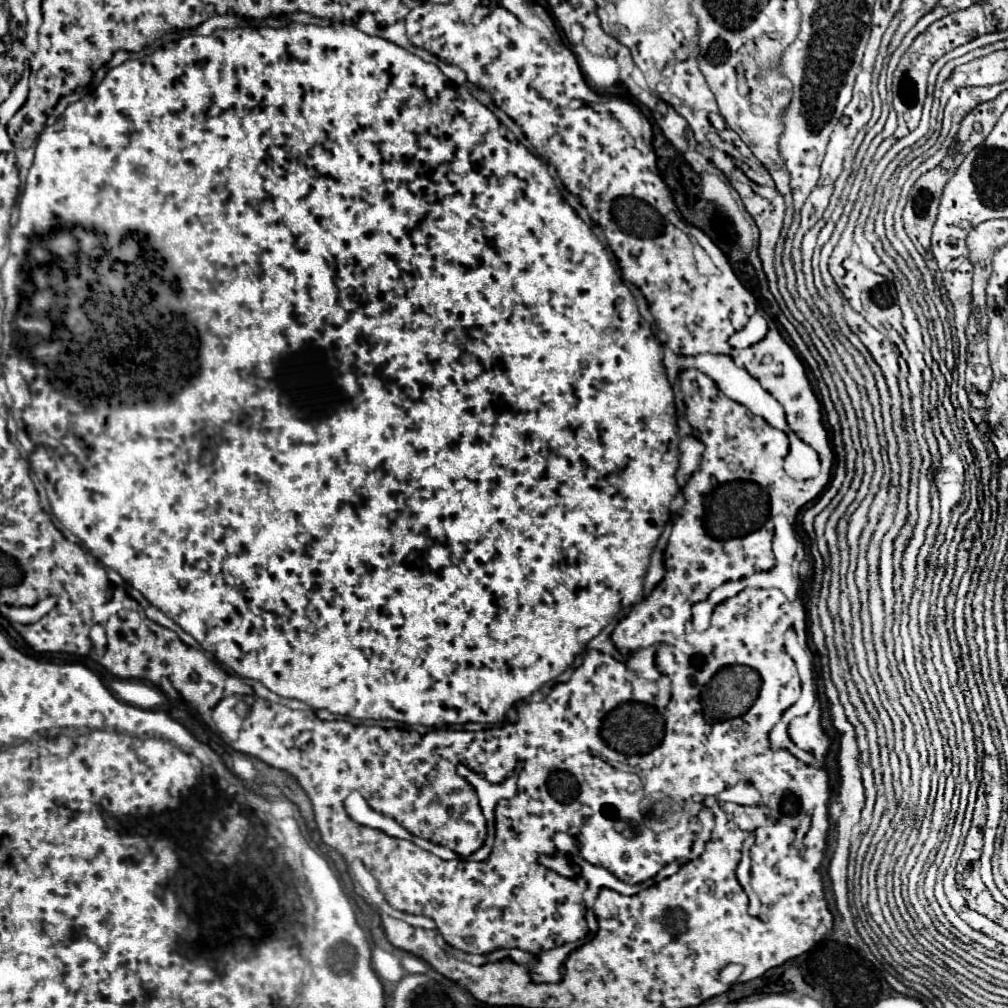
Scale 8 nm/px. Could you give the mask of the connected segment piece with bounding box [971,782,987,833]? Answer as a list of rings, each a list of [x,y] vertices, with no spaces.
[[[981,782],[977,791],[977,800],[971,823],[971,827],[973,827],[973,823],[979,823],[981,833],[983,833],[983,828],[986,824],[986,809],[985,785]]]

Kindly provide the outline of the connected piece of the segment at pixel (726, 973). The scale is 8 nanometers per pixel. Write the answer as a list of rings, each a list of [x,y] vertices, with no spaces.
[[[729,964],[721,971],[721,981],[729,986],[737,983],[737,977],[742,973],[742,968],[740,964]]]

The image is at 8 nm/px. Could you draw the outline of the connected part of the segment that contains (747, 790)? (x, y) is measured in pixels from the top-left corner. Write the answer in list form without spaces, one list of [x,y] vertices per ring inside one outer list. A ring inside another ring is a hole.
[[[740,781],[734,788],[720,793],[718,798],[721,802],[734,802],[742,806],[762,805],[761,794],[748,781]]]

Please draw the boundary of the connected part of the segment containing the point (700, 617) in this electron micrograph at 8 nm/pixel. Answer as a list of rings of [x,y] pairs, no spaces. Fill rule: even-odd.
[[[709,599],[693,605],[692,623],[697,631],[704,631],[709,628],[714,608],[715,605]]]

